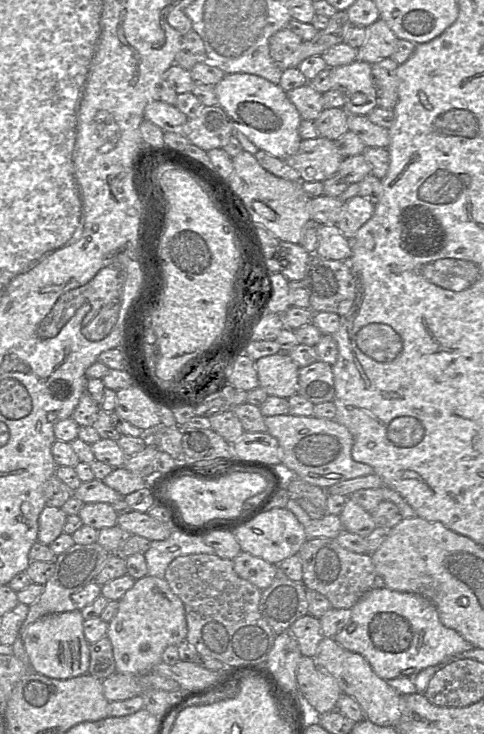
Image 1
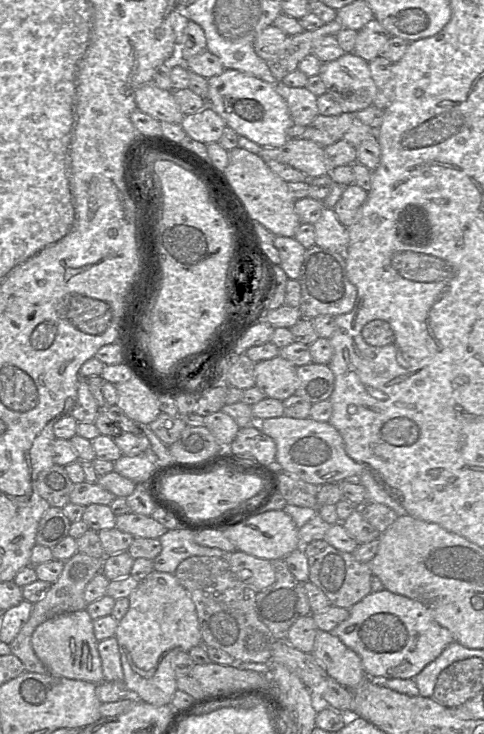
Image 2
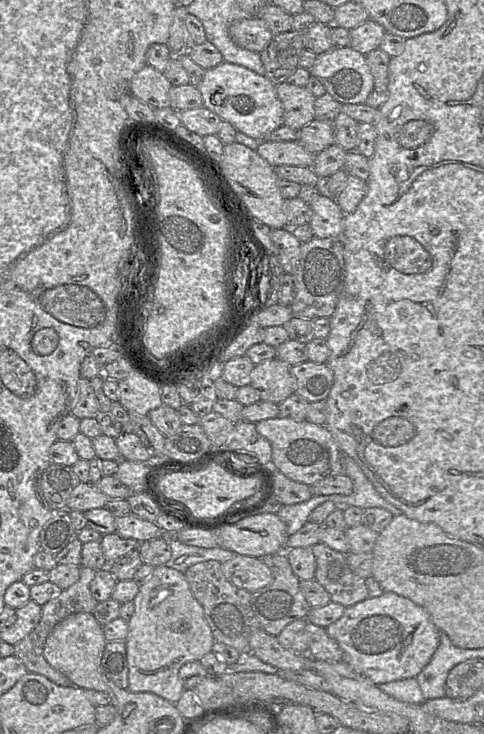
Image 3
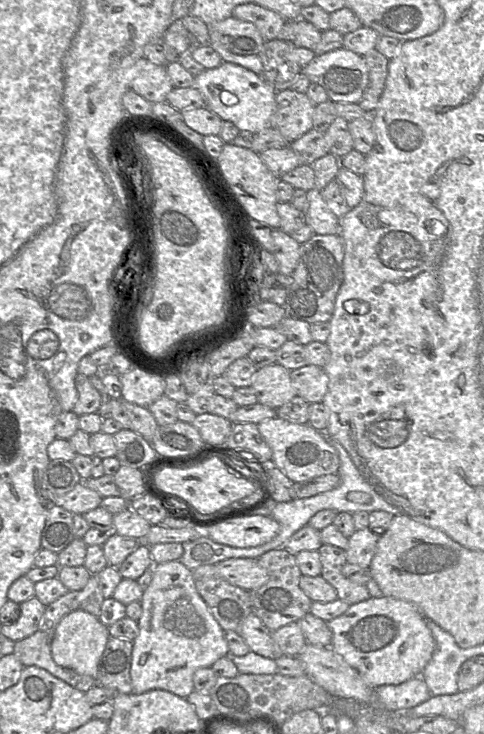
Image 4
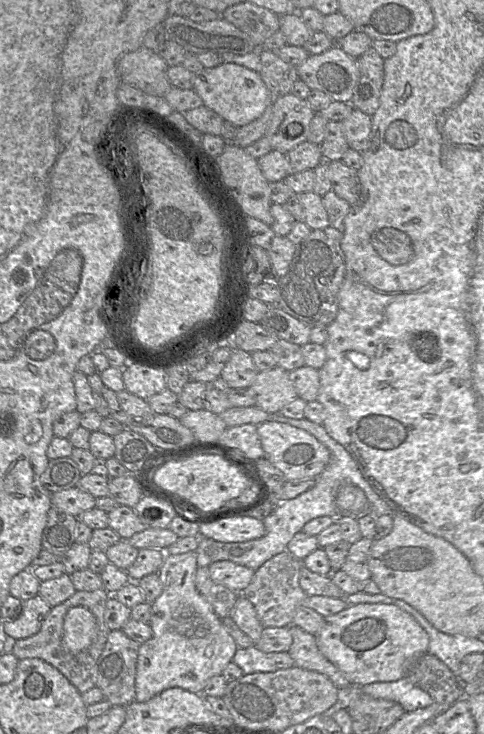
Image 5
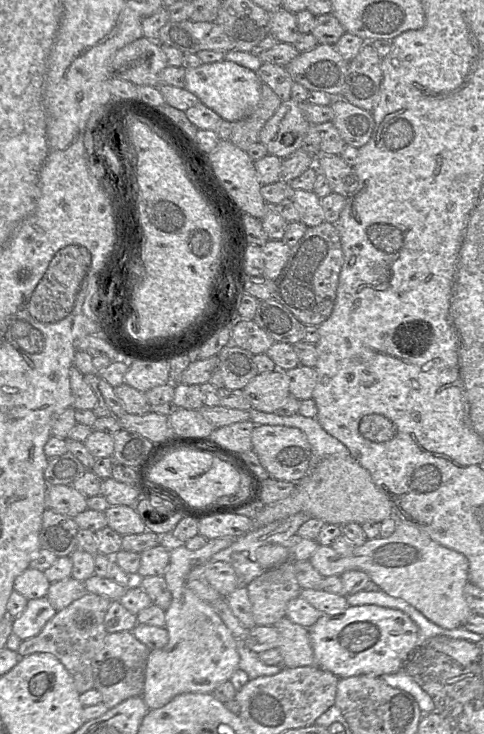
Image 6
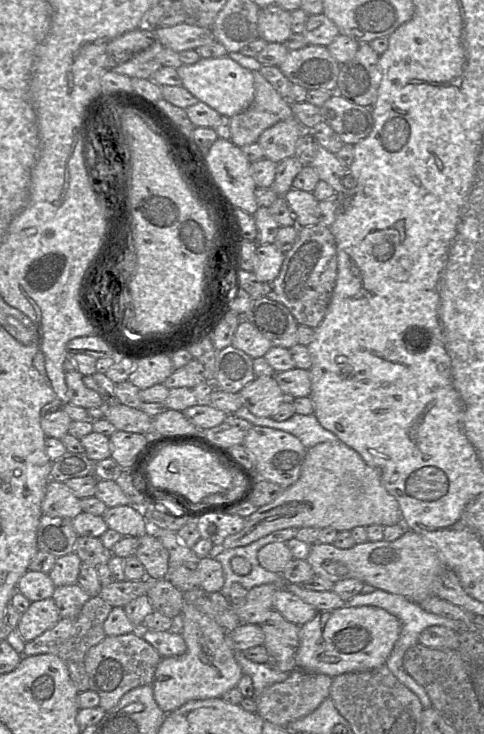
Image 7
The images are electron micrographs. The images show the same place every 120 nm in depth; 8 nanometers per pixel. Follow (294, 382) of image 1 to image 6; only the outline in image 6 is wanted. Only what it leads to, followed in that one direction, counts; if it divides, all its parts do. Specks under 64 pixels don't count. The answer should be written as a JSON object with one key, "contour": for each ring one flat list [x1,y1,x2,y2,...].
{"contour":[[283,371,257,373,242,389,251,408,265,413,275,413,291,395]]}

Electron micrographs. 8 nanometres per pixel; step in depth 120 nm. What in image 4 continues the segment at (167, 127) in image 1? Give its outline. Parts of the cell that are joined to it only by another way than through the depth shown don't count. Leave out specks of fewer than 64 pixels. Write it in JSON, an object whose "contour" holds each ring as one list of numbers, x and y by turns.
{"contour":[[142,57,133,66,130,89,154,104,166,101,173,85,167,75,165,66,156,65]]}

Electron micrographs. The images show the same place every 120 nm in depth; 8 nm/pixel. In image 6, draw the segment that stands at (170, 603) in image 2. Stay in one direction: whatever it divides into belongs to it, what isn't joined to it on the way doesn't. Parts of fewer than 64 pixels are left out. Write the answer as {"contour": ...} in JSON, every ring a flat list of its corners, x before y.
{"contour":[[220,537,207,540,206,544,197,550,189,550,183,544,169,544,169,563,163,575,171,593,171,604,165,611,164,626,168,631,169,640,163,648,152,650,148,657,142,698,149,709,161,708,182,693,211,693,219,684,230,680,232,674,239,668,239,641,211,605,201,600,187,586,187,575,194,567,205,565,215,553,230,546,236,538]]}

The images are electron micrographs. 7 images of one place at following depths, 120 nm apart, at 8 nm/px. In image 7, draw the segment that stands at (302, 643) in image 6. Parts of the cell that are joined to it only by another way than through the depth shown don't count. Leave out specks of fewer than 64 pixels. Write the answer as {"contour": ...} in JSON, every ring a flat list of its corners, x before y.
{"contour":[[272,609,269,618,260,624,264,633,263,645,268,652,267,664,280,672,297,669,295,653,300,642,300,626,287,621]]}

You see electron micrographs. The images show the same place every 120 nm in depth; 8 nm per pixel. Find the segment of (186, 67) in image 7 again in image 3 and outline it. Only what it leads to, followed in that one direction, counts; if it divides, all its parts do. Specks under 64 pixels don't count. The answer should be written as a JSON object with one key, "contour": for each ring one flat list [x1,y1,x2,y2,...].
{"contour":[[223,61,216,67,205,70,197,88,203,99,203,107,248,137,262,141,284,125,283,107,276,94,276,86,264,75]]}

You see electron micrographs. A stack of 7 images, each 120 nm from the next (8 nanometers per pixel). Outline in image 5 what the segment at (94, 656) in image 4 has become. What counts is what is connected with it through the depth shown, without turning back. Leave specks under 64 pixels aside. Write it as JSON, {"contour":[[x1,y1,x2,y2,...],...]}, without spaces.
{"contour":[[71,607,64,618,63,647,71,654,88,649,97,636,97,623,93,613,86,607]]}

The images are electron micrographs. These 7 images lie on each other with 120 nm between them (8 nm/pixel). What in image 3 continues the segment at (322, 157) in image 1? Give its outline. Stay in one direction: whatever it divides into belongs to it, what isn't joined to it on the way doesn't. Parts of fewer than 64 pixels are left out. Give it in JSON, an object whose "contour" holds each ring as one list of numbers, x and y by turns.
{"contour":[[262,140,256,150,272,167,298,166,312,168,316,154,310,153,300,142]]}

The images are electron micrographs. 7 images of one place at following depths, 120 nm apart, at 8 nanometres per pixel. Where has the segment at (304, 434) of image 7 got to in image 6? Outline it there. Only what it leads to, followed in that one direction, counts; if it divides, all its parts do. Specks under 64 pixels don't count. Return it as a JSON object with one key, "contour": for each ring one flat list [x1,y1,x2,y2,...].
{"contour":[[256,409,248,410,250,420,255,424,283,425,299,428,306,435,311,446,310,470,325,457,332,454,350,454,349,449,338,439,327,433,316,418,309,418,299,413,281,416,276,413,265,413]]}

